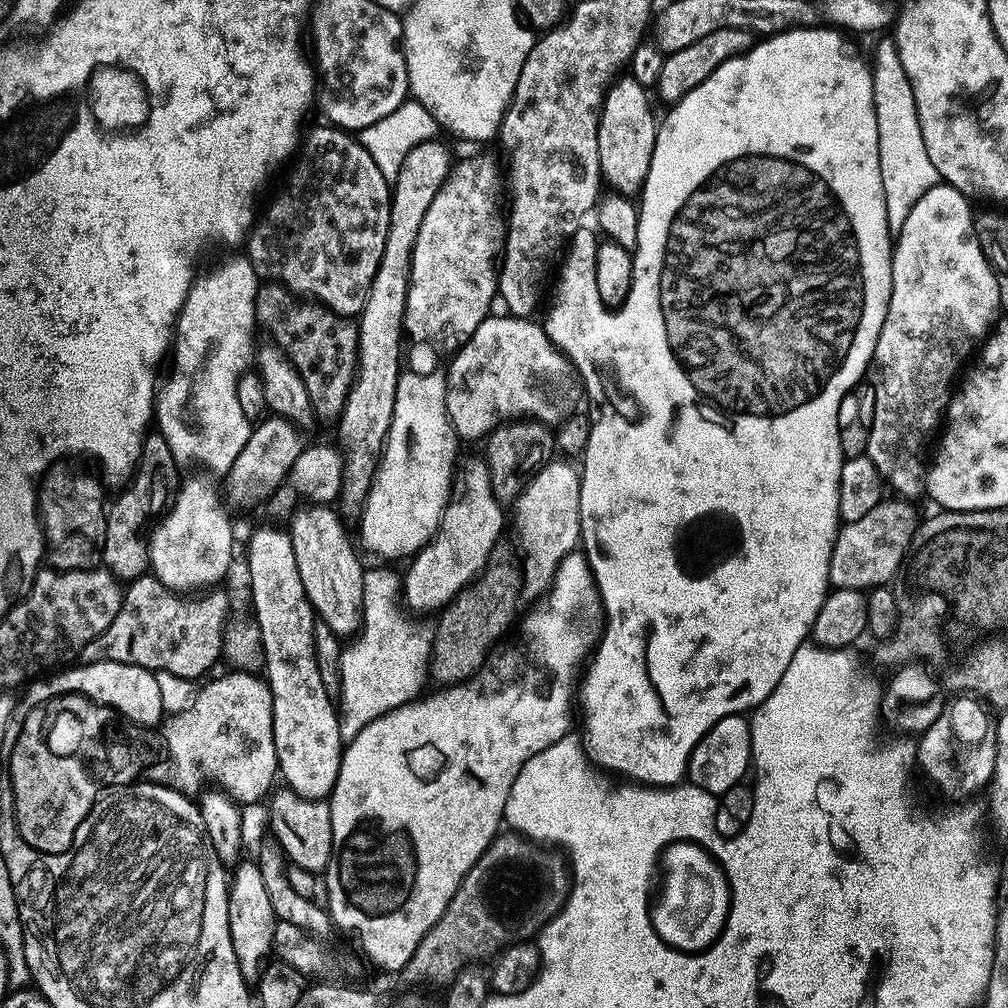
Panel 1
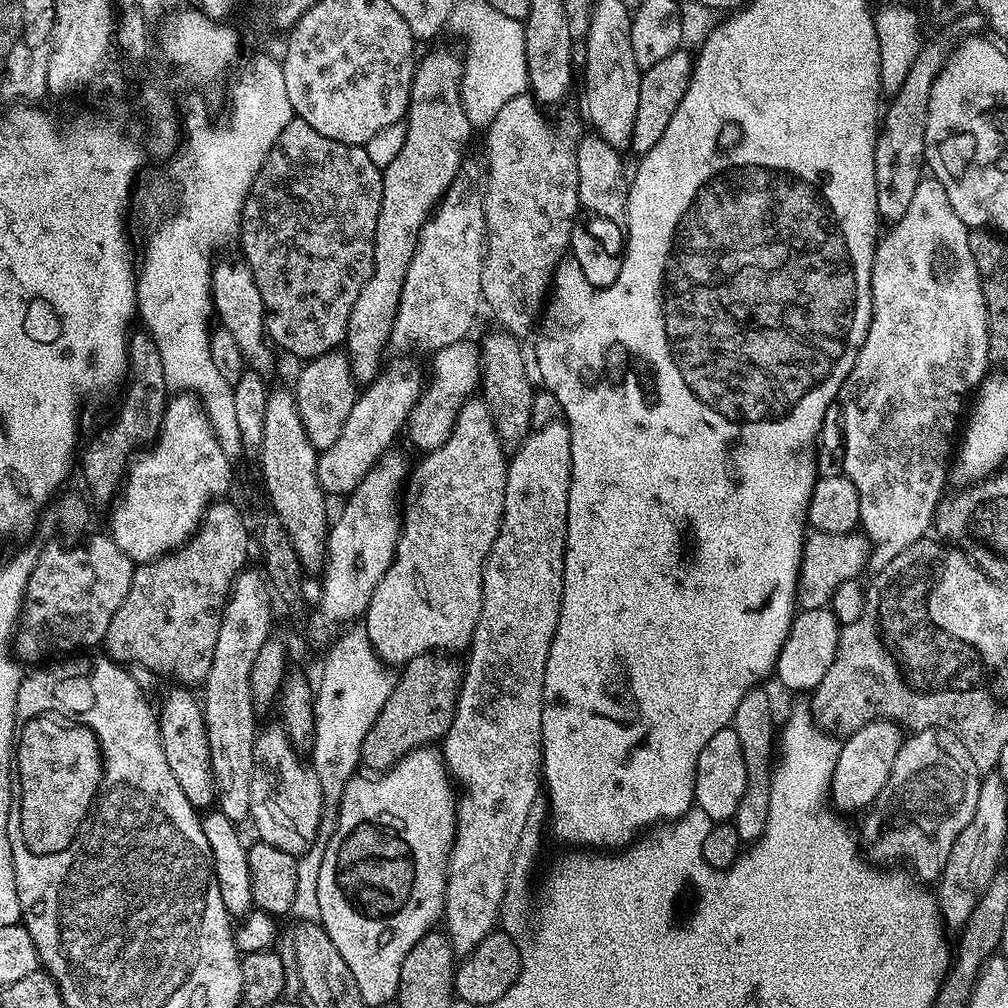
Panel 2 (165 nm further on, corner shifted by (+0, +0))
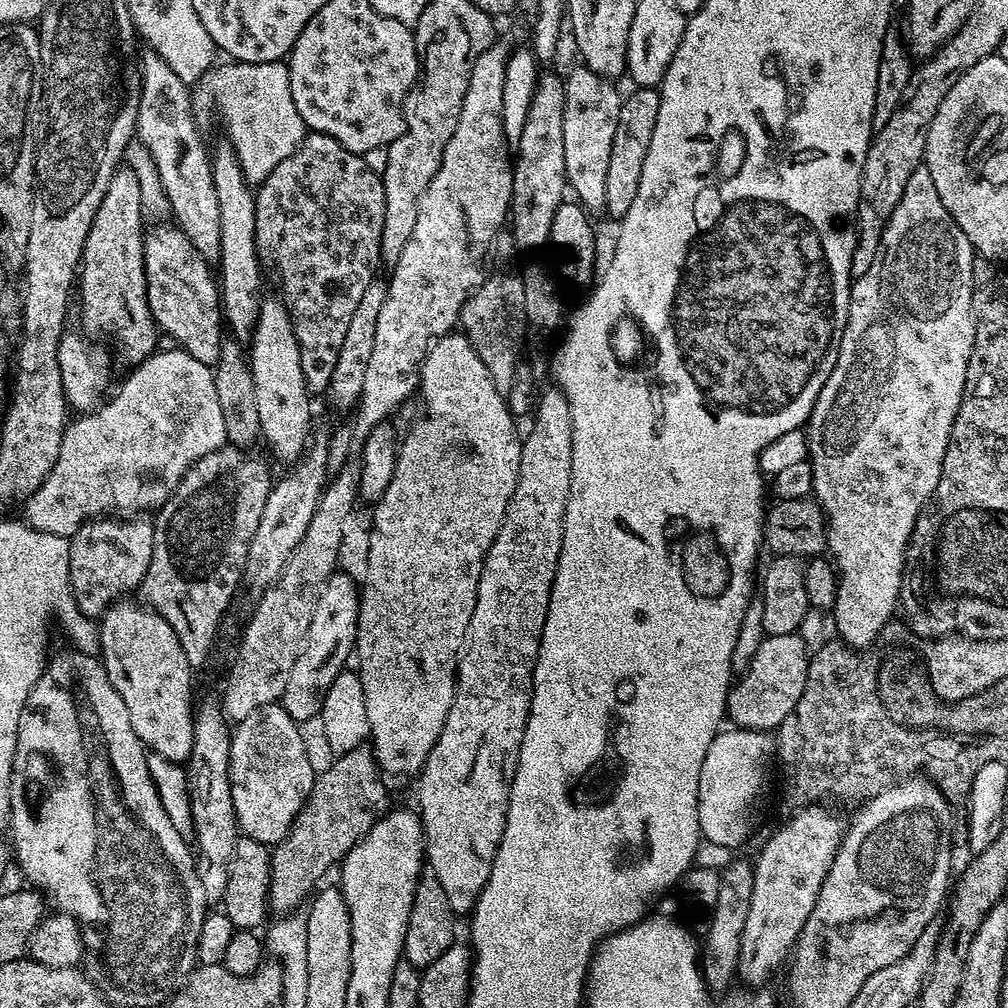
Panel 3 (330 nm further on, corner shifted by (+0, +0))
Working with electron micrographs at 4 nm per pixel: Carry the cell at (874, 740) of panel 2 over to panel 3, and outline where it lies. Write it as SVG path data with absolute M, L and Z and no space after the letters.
M823 803L809 804L807 808L802 808L791 813L792 817L765 842L760 848L760 853L754 859L754 894L750 896L750 914L746 914L746 930L742 930L740 939L740 961L736 967L739 979L744 979L748 986L764 986L768 979L780 968L780 963L789 959L790 953L795 949L796 940L802 934L802 926L806 926L806 918L810 918L810 910L814 910L814 902L818 902L818 890L822 890L822 882L826 882L826 874L830 874L830 866L838 854L840 844L844 841L846 831L845 821L840 821L840 816L836 812L831 812L831 807Z

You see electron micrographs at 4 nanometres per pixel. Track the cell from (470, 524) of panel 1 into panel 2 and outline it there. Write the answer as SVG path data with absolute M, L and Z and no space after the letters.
M468 399L460 408L460 413L452 427L450 438L441 448L436 448L434 451L427 453L423 459L424 461L422 461L417 468L415 465L414 471L410 476L410 483L406 488L406 495L402 500L400 537L396 543L396 553L392 559L392 565L388 567L386 574L382 574L382 578L376 584L374 594L368 603L368 610L362 617L362 626L368 632L373 650L375 650L376 655L384 661L385 665L388 666L393 666L392 664L403 666L416 656L432 654L437 650L452 650L448 648L461 648L461 650L464 650L471 645L472 635L474 634L476 623L478 622L480 611L482 610L484 563L490 554L490 550L494 546L494 542L498 538L498 530L500 529L500 523L504 517L504 499L506 498L506 478L508 477L509 457L506 455L504 445L501 444L498 438L496 427L492 421L492 415L490 414L488 405L484 403L483 399Z

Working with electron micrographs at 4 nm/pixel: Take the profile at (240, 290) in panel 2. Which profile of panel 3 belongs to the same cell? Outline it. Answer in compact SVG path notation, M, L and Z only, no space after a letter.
M148 50L145 53L144 57L139 57L140 101L136 136L152 156L176 227L190 238L190 246L194 246L204 260L219 261L222 222L218 218L218 193L214 190L209 149L204 149L204 142L196 130L196 120L192 117L193 93L156 52Z

